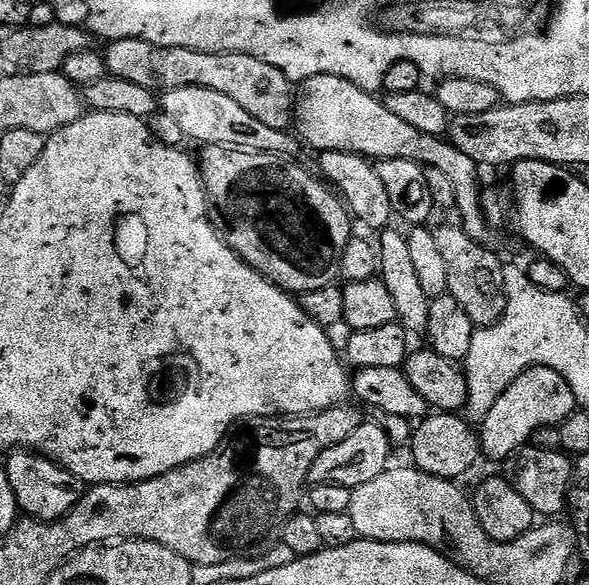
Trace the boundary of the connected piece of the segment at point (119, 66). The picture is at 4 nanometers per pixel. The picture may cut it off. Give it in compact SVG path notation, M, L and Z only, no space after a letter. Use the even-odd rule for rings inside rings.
M115 39L104 48L105 70L119 81L132 81L143 89L154 93L164 93L171 89L202 87L215 89L247 109L259 121L264 121L270 129L289 131L294 126L293 111L297 108L295 84L275 65L259 61L259 57L246 55L220 55L219 53L199 53L195 49L160 47L151 41L138 39Z

